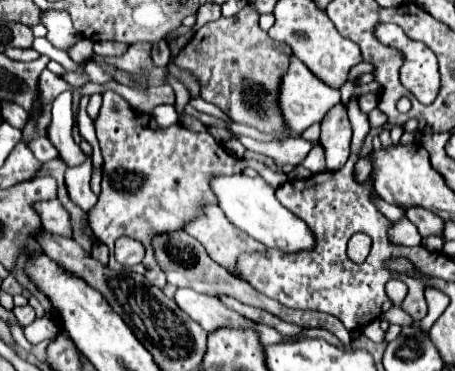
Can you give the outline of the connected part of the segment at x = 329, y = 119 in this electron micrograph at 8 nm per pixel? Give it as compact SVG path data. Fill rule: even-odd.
M340 102L332 108L332 112L326 112L322 120L322 136L320 146L326 152L326 168L338 170L350 154L350 124L346 116L346 106Z

